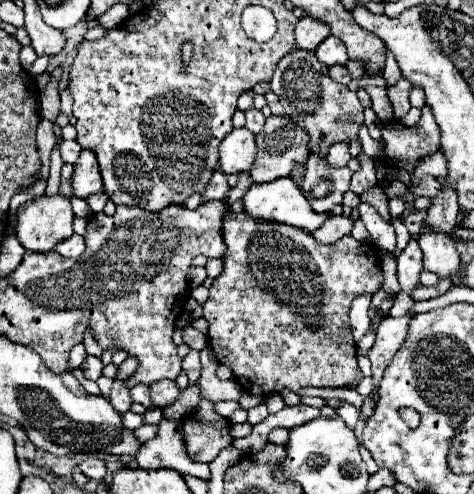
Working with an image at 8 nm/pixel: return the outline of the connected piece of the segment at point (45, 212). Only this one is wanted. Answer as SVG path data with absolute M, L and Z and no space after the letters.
M57 194L57 196L41 196L35 202L27 202L17 208L17 240L25 250L31 252L53 252L55 246L73 234L73 210L71 210L71 200Z

